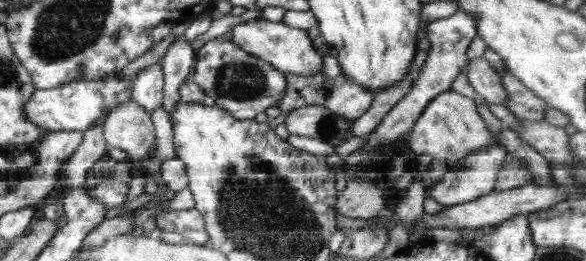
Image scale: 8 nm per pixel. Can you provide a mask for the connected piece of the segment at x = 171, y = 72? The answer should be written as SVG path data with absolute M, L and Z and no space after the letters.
M183 33L172 42L167 52L160 60L163 67L163 104L164 110L170 114L175 104L181 100L179 95L179 86L186 82L188 74L192 72L195 65L196 52L192 49L190 42L183 39Z

